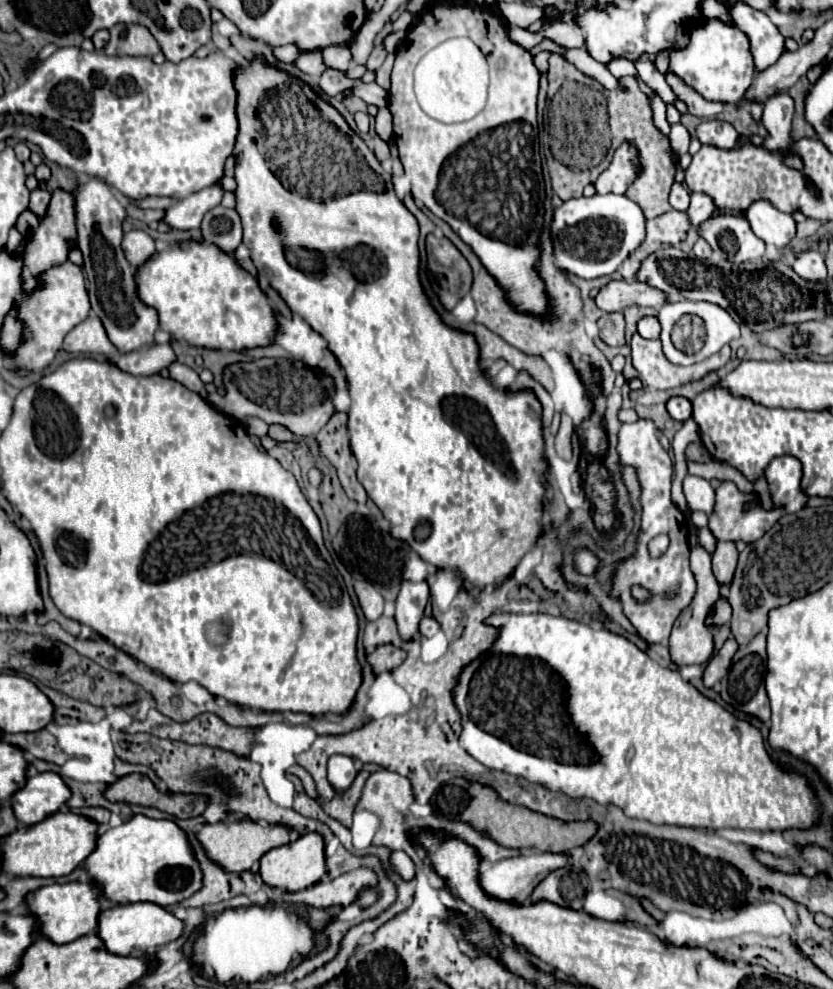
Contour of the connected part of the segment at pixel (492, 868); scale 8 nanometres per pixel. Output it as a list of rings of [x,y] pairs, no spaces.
[[[523,853],[523,855],[517,855],[515,859],[503,859],[499,863],[493,863],[493,865],[487,865],[487,867],[481,867],[479,871],[479,887],[483,889],[483,893],[491,899],[499,899],[499,901],[505,901],[505,903],[517,903],[517,905],[523,905],[527,903],[531,891],[555,869],[567,865],[569,859],[565,855],[559,855],[559,853]]]

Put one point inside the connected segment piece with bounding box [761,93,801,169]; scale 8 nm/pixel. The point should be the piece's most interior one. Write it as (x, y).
(777, 112)

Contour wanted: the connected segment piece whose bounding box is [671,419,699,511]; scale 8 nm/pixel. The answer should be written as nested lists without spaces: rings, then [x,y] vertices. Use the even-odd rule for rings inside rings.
[[[687,419],[683,423],[683,427],[677,431],[671,447],[673,447],[673,453],[675,453],[675,479],[673,479],[673,503],[685,511],[687,509],[687,503],[685,503],[685,497],[683,497],[683,491],[681,491],[681,483],[687,475],[687,457],[685,457],[685,447],[693,441],[699,441],[699,427],[693,419]]]

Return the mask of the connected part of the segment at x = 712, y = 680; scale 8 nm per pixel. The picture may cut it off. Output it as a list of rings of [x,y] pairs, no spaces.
[[[727,639],[725,645],[721,647],[721,651],[709,661],[709,665],[707,665],[705,673],[703,673],[703,685],[705,687],[713,687],[727,673],[735,651],[737,651],[737,641],[735,639]]]

